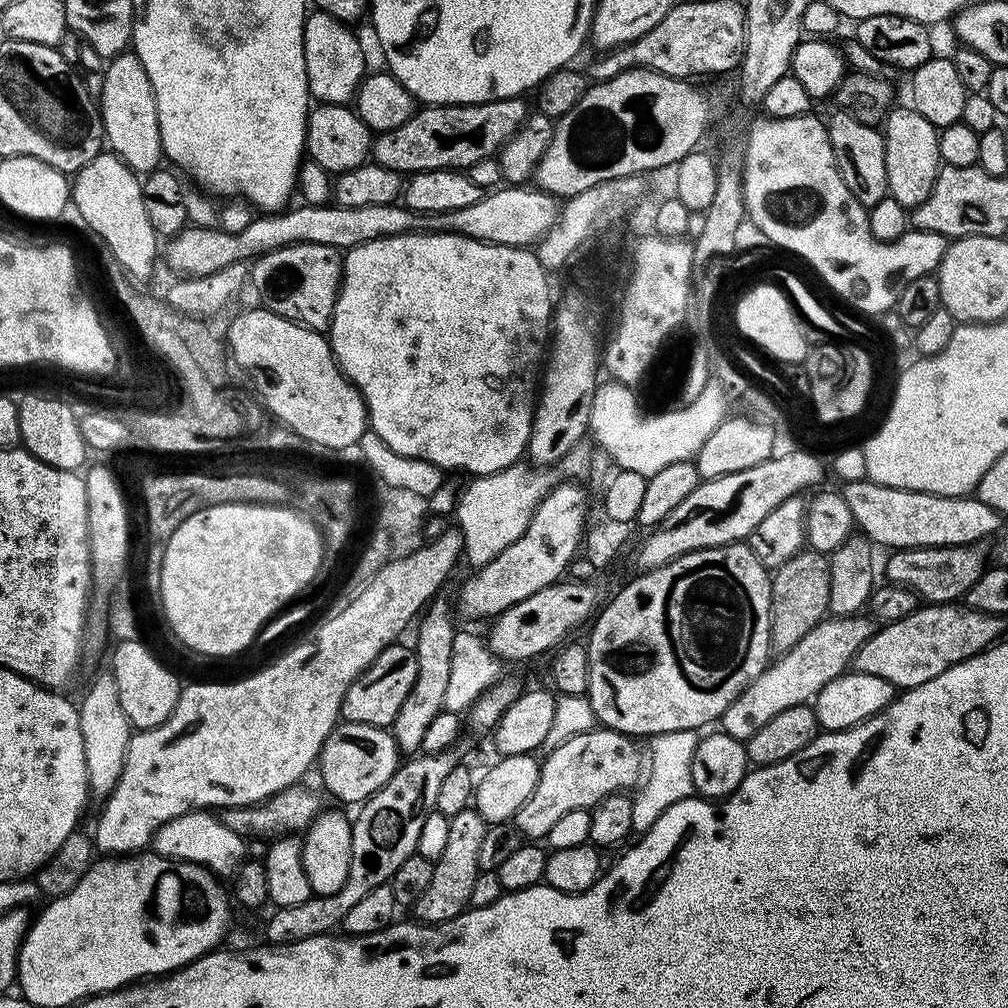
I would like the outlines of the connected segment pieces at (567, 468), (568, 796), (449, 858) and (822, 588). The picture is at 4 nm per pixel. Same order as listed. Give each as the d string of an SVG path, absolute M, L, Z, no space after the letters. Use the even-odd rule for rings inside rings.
M584 447L572 448L557 464L557 469L539 470L519 460L492 475L475 477L470 480L471 483L466 488L464 486L461 489L454 516L458 518L456 524L463 538L465 559L468 558L475 569L489 564L498 553L512 545L526 532L538 505L560 482L556 471L560 471L563 475L561 477L566 480L581 479L580 476L590 468L590 452Z
M600 726L591 732L572 736L566 742L559 744L554 751L547 753L540 765L540 777L538 786L534 786L534 794L530 794L522 810L518 810L518 814L514 817L516 829L521 837L532 842L543 841L547 837L550 826L554 826L554 822L558 822L562 814L583 808L591 810L602 798L615 792L624 792L632 783L635 785L636 771L639 768L641 771L642 768L642 752L641 749L640 752L636 749L636 744L637 741L633 737L626 736L623 732L614 732L611 728Z
M469 806L450 817L450 835L446 841L446 850L434 861L434 878L430 886L411 905L415 919L421 924L441 924L460 916L469 907L475 879L481 874L478 866L478 850L482 847L482 838L486 838L490 825Z
M802 550L796 556L783 561L771 573L772 577L772 625L771 647L777 653L789 652L814 626L829 615L830 566L829 557L823 552ZM777 648L777 649L776 649Z

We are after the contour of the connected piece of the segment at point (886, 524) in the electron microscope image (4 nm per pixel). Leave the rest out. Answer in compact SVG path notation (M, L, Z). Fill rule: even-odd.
M870 479L849 480L843 485L842 494L846 498L846 506L850 506L850 514L854 521L855 527L859 529L864 536L871 541L873 545L888 548L887 550L907 550L910 548L940 548L942 546L962 546L963 544L978 544L987 541L987 536L992 536L1000 528L1002 517L999 512L995 512L990 506L986 506L986 502L976 499L975 495L967 496L935 496L932 492L911 492L905 488L891 488L890 486L882 486L876 484Z

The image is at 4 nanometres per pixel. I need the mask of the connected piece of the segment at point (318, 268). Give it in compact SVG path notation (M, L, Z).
M303 242L275 248L273 252L259 257L250 268L250 284L256 287L263 307L287 320L295 320L317 330L331 325L332 311L336 308L343 278L344 262L337 249Z

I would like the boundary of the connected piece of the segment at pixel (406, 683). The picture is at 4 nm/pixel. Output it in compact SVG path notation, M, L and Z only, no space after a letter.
M404 642L391 644L384 648L374 662L346 690L344 700L340 704L341 717L349 724L369 724L375 728L387 729L394 722L406 694L410 694L410 686L414 686L414 678L418 678L418 658L411 647Z

